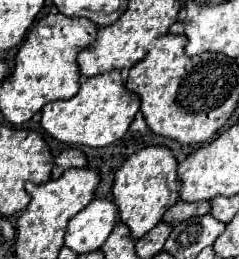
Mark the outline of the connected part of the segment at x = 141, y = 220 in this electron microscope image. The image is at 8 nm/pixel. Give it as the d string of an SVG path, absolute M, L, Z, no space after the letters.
M149 146L133 156L129 156L121 168L115 172L113 180L113 202L117 204L117 216L119 220L129 228L133 240L139 240L143 234L147 234L177 202L179 194L179 182L177 182L177 160L165 146Z

